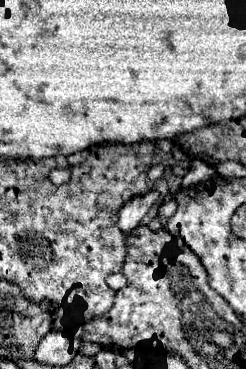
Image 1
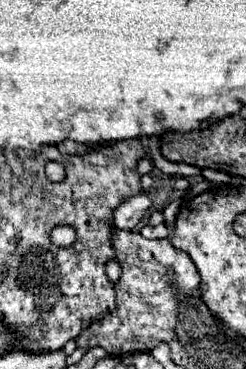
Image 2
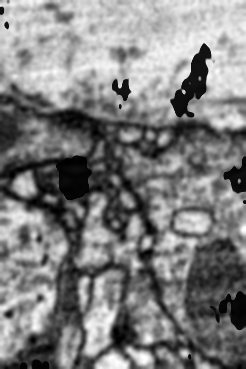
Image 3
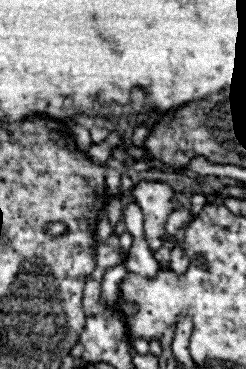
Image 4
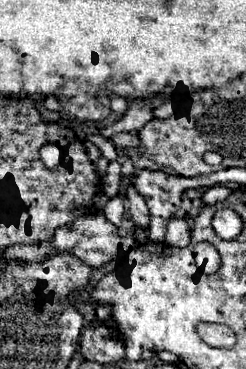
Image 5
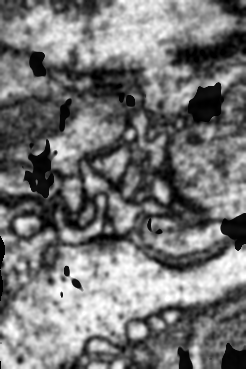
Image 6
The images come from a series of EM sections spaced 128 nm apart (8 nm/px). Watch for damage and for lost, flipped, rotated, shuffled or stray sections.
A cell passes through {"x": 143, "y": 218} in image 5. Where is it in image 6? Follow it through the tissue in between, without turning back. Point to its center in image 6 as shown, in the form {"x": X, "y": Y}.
{"x": 132, "y": 177}

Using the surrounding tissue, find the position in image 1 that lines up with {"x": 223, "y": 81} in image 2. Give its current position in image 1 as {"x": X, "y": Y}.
{"x": 227, "y": 71}

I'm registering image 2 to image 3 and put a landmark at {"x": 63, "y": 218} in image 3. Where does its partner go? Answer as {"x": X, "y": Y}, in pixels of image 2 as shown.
{"x": 186, "y": 218}

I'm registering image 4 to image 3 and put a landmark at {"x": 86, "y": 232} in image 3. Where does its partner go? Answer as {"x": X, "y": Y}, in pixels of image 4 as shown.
{"x": 163, "y": 231}

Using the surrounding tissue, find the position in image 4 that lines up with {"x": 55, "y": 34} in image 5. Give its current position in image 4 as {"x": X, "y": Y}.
{"x": 48, "y": 32}

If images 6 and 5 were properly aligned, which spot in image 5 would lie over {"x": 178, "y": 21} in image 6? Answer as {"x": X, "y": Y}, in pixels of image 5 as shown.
{"x": 74, "y": 27}

